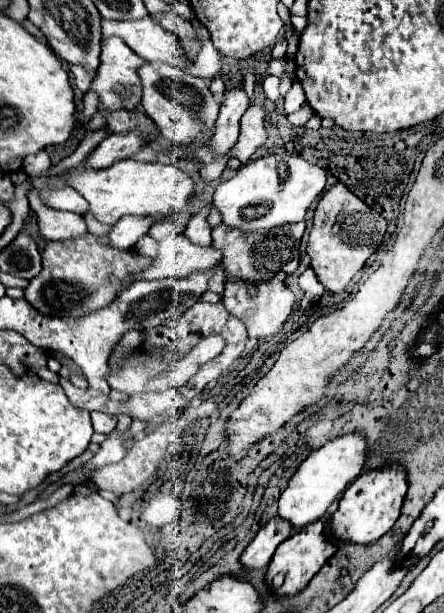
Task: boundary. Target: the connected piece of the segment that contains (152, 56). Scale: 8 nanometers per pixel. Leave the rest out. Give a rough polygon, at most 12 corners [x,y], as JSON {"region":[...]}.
{"region":[[152,16],[102,18],[102,40],[118,36],[146,62],[178,68],[178,40]]}

